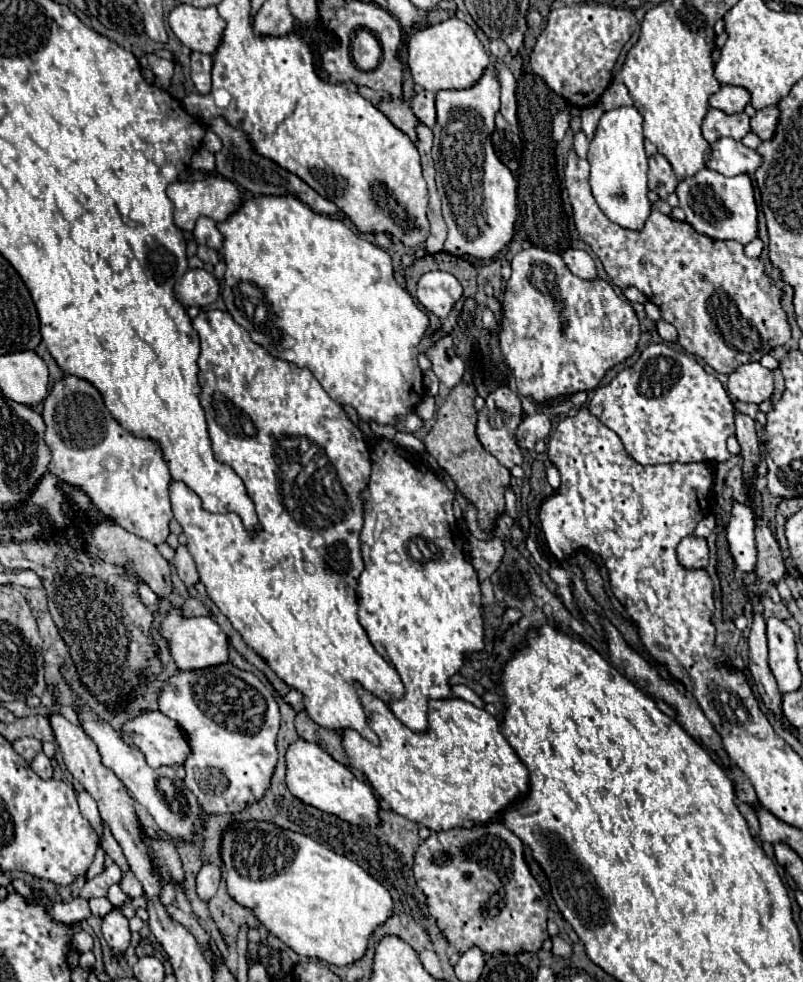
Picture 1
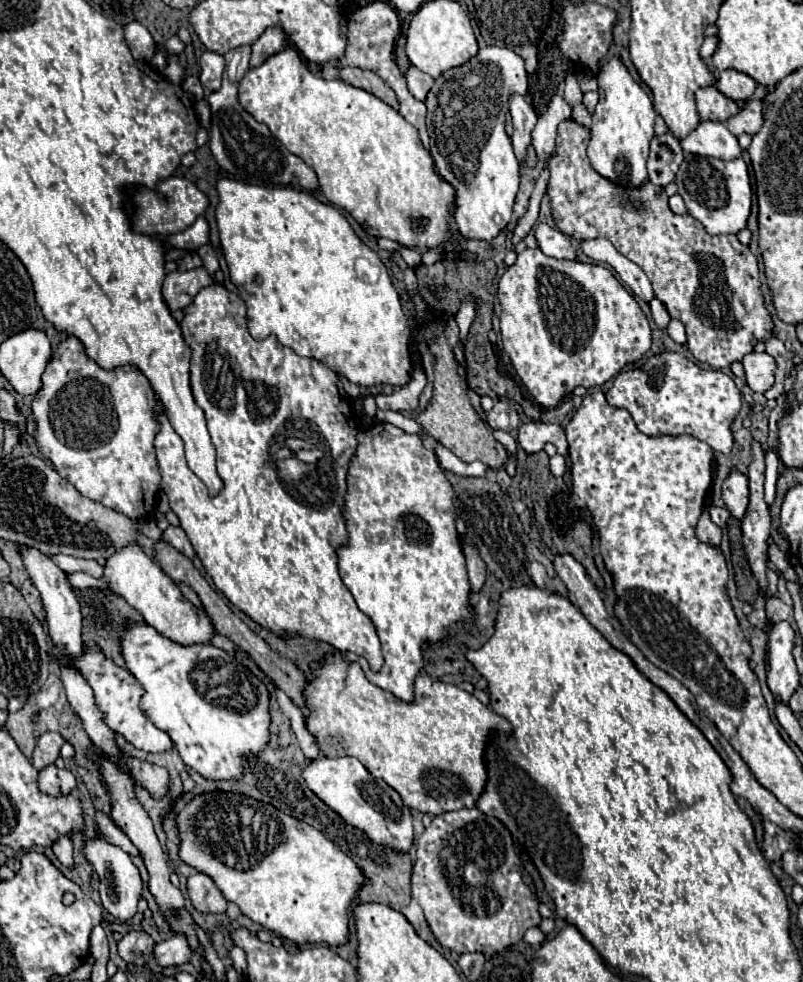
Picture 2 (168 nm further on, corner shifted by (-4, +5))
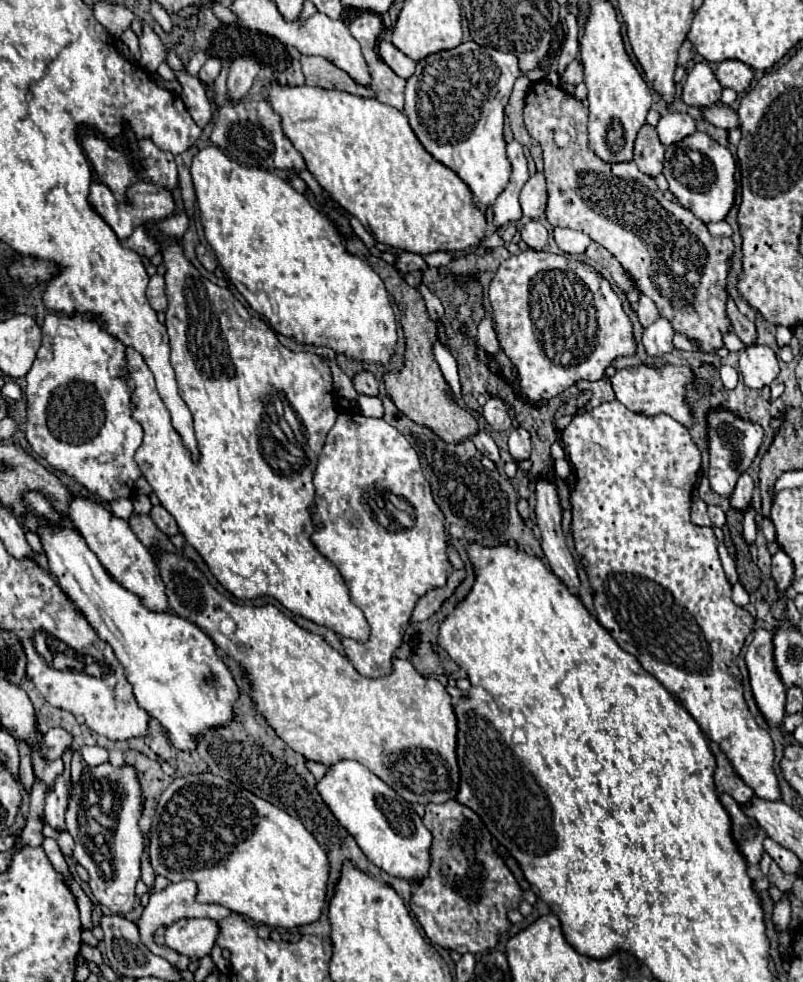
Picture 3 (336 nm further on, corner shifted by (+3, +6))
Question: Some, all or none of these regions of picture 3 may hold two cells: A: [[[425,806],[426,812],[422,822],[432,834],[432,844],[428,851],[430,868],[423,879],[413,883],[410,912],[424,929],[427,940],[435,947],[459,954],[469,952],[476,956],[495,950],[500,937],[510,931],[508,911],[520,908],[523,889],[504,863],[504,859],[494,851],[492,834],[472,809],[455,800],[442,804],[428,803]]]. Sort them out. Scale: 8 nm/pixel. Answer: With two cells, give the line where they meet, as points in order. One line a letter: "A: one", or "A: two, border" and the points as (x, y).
A: one

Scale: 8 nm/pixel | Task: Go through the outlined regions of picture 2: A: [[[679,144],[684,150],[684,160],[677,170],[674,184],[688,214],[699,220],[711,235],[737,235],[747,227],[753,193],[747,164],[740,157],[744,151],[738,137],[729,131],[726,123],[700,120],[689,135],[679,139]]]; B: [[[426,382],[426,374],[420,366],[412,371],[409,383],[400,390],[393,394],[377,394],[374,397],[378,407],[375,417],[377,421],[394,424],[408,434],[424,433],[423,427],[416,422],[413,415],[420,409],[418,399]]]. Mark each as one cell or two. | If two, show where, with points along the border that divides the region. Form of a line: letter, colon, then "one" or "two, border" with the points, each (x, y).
A: two, border (684, 153), (709, 155), (724, 160), (740, 157)
B: two, border (378, 409), (392, 409), (412, 415)

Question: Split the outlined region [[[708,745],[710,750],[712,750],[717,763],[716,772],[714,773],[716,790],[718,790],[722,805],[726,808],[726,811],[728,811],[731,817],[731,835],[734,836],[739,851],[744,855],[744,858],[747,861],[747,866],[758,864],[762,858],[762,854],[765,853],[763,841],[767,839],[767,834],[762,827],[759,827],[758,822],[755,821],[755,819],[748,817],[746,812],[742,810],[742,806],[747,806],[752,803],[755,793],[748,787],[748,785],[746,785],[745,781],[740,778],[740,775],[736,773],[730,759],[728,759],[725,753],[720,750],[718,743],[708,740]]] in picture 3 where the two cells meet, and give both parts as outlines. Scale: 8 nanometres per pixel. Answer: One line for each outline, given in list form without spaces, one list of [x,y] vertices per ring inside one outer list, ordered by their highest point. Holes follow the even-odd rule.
[[[708,740],[708,745],[717,763],[716,772],[714,773],[716,790],[731,795],[741,806],[750,805],[755,797],[754,791],[736,773],[730,759],[720,750],[718,743]]]
[[[718,792],[720,801],[731,817],[731,835],[734,836],[739,851],[747,861],[747,866],[758,864],[765,853],[763,841],[767,839],[766,831],[759,827],[755,819],[751,819],[742,810],[736,799],[724,792]]]

